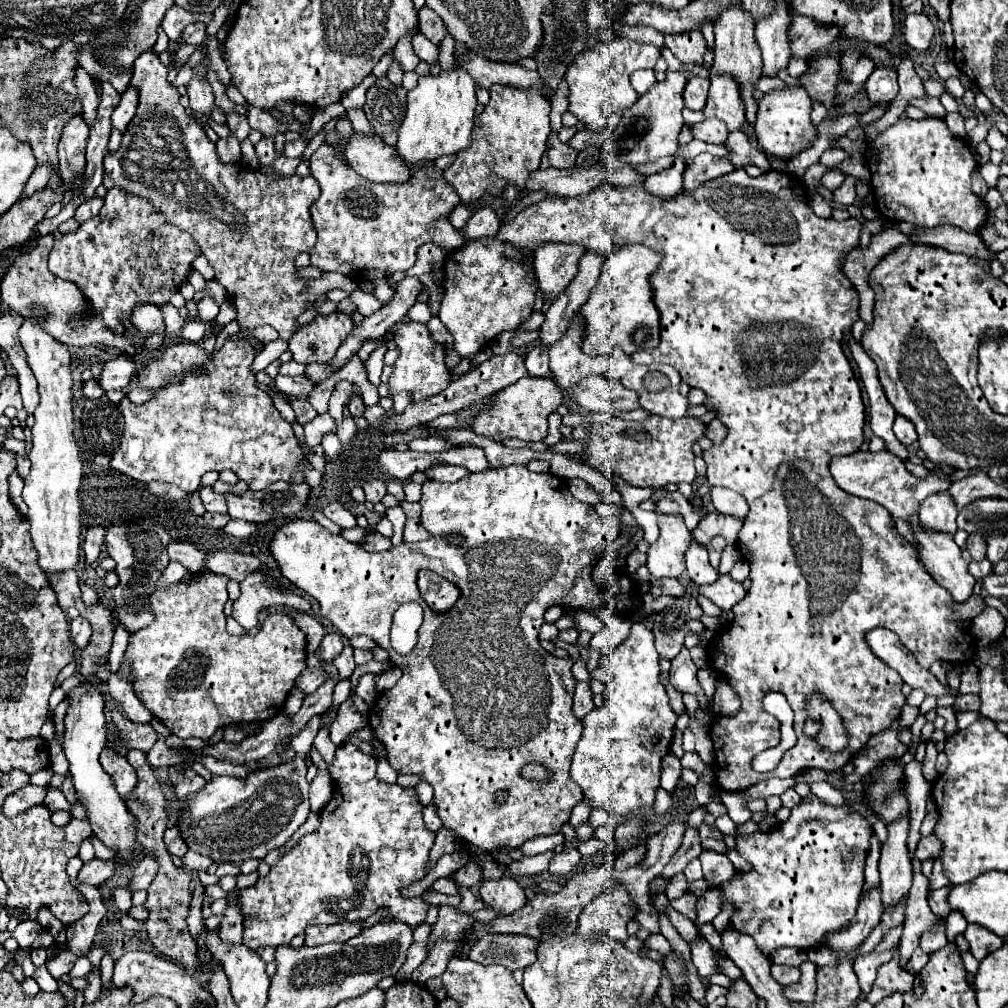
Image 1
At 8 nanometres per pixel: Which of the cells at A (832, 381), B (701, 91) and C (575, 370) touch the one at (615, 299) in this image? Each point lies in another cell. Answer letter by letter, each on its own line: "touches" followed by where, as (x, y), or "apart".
A: touches (651, 289)
B: apart
C: touches (582, 339)

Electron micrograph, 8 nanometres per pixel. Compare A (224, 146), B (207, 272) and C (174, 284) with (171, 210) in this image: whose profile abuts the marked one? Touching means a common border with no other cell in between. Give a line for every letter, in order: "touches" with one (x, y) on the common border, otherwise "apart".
A: touches (220, 159)
B: touches (209, 264)
C: touches (160, 212)

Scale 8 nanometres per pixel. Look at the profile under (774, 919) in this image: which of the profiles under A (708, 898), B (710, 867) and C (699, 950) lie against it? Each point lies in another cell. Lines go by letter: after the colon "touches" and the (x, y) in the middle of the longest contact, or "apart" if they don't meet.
A: touches (722, 893)
B: touches (729, 879)
C: apart

